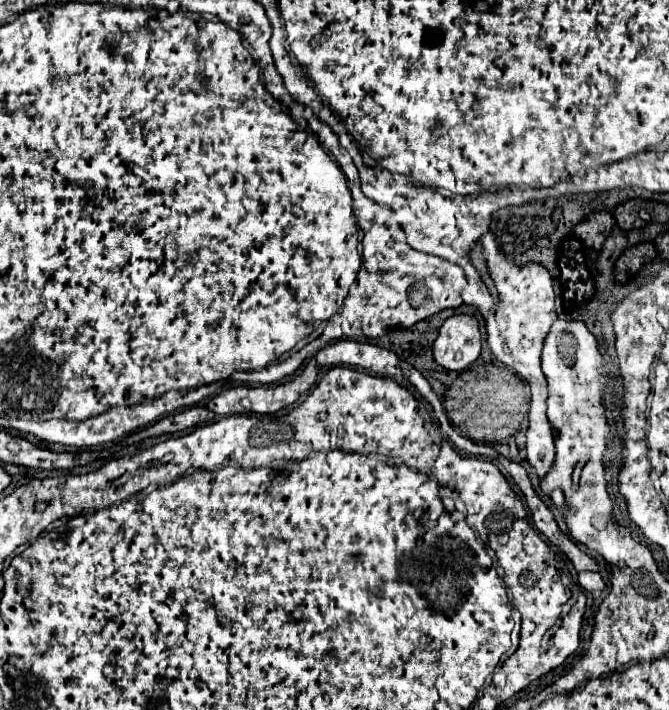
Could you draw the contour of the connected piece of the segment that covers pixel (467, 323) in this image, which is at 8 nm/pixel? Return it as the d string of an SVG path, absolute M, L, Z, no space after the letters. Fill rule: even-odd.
M450 316L432 344L434 360L444 370L466 370L482 352L482 336L474 316Z

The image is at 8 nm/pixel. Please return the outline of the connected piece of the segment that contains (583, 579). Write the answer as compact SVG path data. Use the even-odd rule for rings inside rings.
M580 572L578 574L578 584L588 592L604 590L604 580L599 572Z

